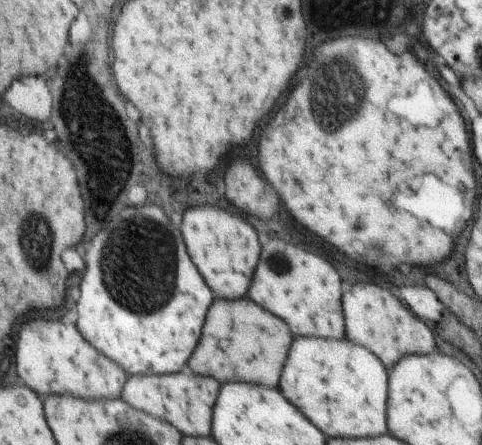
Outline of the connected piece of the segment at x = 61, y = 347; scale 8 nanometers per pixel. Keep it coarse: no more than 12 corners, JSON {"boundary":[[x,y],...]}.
{"boundary":[[29,319],[17,373],[43,395],[119,399],[127,373],[74,324]]}

